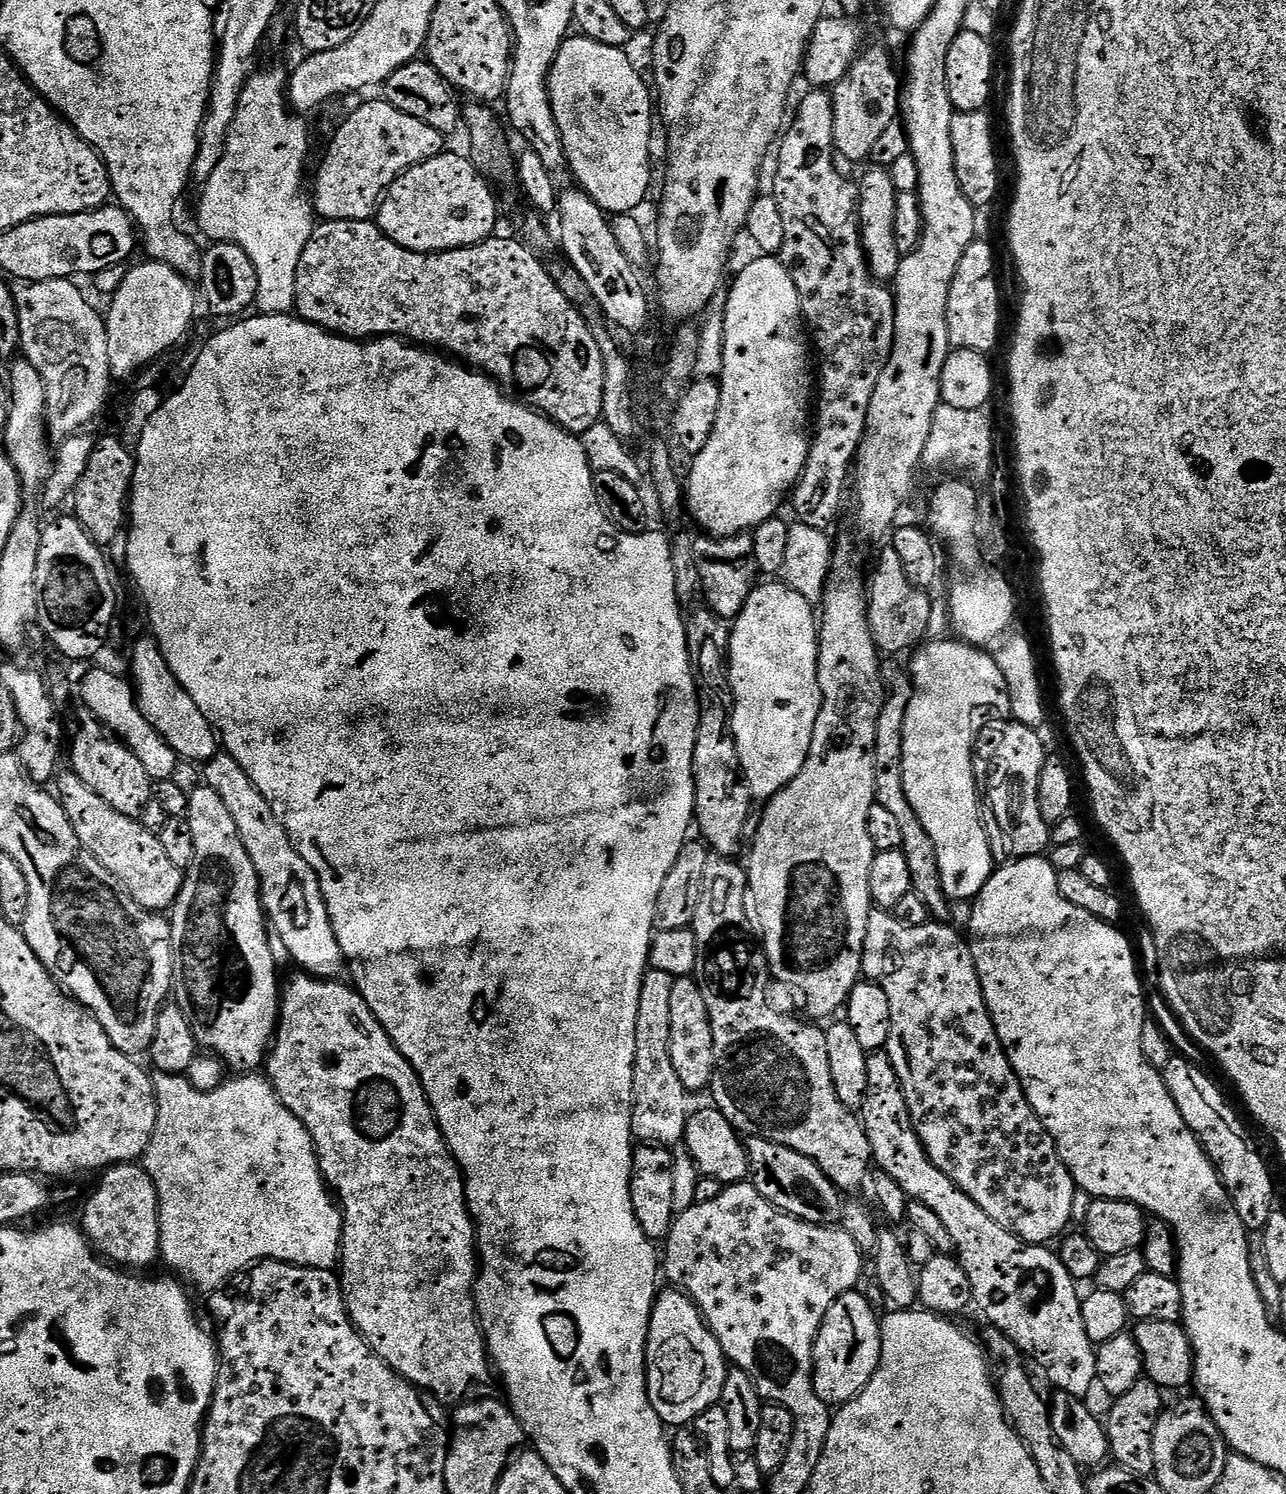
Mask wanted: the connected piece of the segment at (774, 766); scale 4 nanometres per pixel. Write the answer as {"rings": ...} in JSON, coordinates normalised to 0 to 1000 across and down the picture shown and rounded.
{"rings":[[[594,390],[592,392],[586,393],[585,397],[582,398],[580,406],[575,412],[572,413],[568,420],[566,427],[566,444],[565,445],[565,458],[568,461],[568,487],[569,493],[574,502],[575,508],[575,515],[579,520],[579,524],[582,526],[582,529],[585,531],[589,536],[596,537],[605,529],[608,529],[624,515],[627,510],[627,505],[630,505],[630,497],[633,494],[633,483],[636,483],[636,475],[639,473],[639,465],[636,459],[636,412],[633,409],[633,405],[627,403],[624,398],[614,395],[608,390]]]}

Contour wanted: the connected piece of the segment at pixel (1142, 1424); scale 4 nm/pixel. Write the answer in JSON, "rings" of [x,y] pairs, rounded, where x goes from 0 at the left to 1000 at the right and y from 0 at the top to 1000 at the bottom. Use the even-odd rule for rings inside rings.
{"rings":[[[888,922],[876,930],[876,933],[864,938],[865,943],[860,947],[862,957],[862,971],[870,982],[879,984],[883,988],[895,989],[897,981],[897,954],[906,942],[906,932],[894,923]]]}

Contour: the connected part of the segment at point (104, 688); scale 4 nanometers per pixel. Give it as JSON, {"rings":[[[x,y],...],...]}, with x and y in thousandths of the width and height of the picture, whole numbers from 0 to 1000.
{"rings":[[[72,447],[62,455],[62,466],[65,468],[65,473],[75,481],[79,482],[81,487],[105,505],[107,510],[114,513],[120,523],[134,521],[138,505],[128,497],[126,491],[111,480],[110,476],[106,471],[103,459],[99,454],[96,456],[92,450],[86,450],[84,447]]]}

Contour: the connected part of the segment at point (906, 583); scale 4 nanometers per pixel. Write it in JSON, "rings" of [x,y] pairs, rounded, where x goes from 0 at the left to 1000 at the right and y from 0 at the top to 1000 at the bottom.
{"rings":[[[687,365],[687,367],[685,368],[684,373],[681,375],[681,381],[677,383],[677,390],[674,392],[674,395],[675,416],[681,433],[684,434],[685,437],[694,440],[699,440],[701,438],[699,436],[708,437],[722,425],[721,423],[722,420],[725,418],[725,402],[722,400],[724,398],[719,394],[712,394],[708,390],[708,387],[705,387],[705,381],[693,365]]]}

